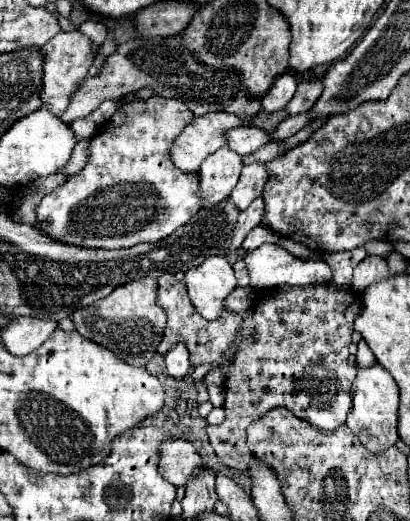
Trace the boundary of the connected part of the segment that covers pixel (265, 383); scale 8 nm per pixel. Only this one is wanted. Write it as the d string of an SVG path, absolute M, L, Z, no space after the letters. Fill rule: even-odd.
M168 273L158 279L158 303L168 313L168 325L164 329L162 343L158 345L158 353L166 355L174 345L184 343L190 351L192 365L210 365L226 371L226 419L224 423L206 429L216 455L222 459L224 465L240 471L248 469L252 453L246 447L246 427L272 407L286 407L296 417L308 421L322 431L332 431L346 421L352 405L350 387L356 377L356 367L348 365L348 345L354 317L360 313L360 299L362 297L354 291L340 291L334 283L305 287L282 285L268 295L258 297L244 315L236 315L234 311L226 309L216 321L206 321L204 317L200 317L200 313L196 313L182 281L176 281L174 275ZM230 347L236 347L236 353L232 357L226 357L226 351Z

